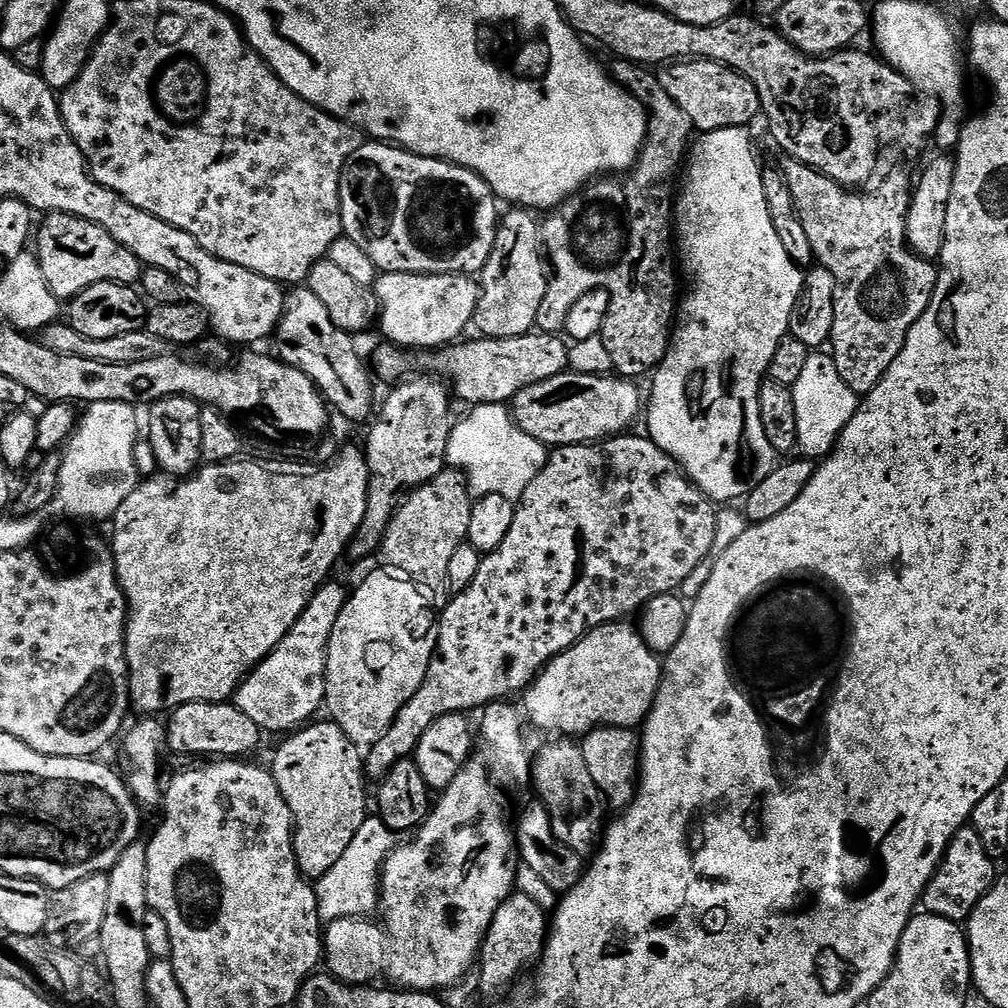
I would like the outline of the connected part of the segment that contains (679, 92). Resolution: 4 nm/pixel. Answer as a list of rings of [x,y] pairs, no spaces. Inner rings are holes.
[[[681,60],[659,69],[660,85],[686,114],[690,114],[693,129],[701,133],[723,128],[743,128],[761,115],[758,90],[740,72],[716,64],[712,60]]]

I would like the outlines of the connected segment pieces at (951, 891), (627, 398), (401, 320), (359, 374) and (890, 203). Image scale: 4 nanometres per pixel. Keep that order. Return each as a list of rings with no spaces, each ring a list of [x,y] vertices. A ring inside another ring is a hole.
[[[971,826],[961,828],[948,847],[948,855],[941,860],[940,867],[924,892],[923,907],[935,916],[944,916],[947,920],[967,921],[982,897],[998,879],[998,871],[992,864],[995,864],[993,857],[989,856],[976,829]]]
[[[565,370],[554,378],[538,382],[511,401],[514,419],[520,431],[530,434],[540,446],[591,444],[623,433],[642,416],[640,388],[628,378],[616,374],[597,374]]]
[[[385,272],[377,275],[374,299],[378,305],[378,329],[389,344],[401,350],[439,350],[459,341],[476,319],[479,283],[459,272]]]
[[[296,286],[287,293],[284,317],[276,327],[275,340],[279,359],[308,375],[335,411],[337,408],[348,420],[364,420],[368,415],[373,415],[373,377],[369,365],[368,368],[364,365],[352,341],[355,340],[353,333],[343,332],[334,326],[326,306],[322,306],[321,300],[308,287]]]
[[[791,158],[785,159],[785,161],[784,180],[788,183],[788,192],[792,195],[793,206],[796,207],[796,216],[800,219],[800,228],[804,231],[804,236],[808,239],[808,244],[812,247],[813,254],[816,255],[815,263],[819,267],[830,270],[830,274],[836,279],[834,330],[830,341],[830,355],[833,362],[838,366],[838,374],[842,374],[842,382],[846,382],[846,386],[850,386],[850,390],[854,390],[858,394],[867,394],[874,390],[874,386],[878,386],[878,382],[886,374],[886,370],[890,370],[894,358],[898,358],[898,354],[904,348],[908,331],[912,329],[914,322],[918,322],[918,318],[922,318],[926,306],[930,306],[932,295],[936,289],[938,279],[937,265],[933,261],[925,260],[922,256],[917,256],[909,248],[906,240],[906,214],[908,213],[908,201],[910,199],[910,180],[908,184],[906,177],[892,176],[885,182],[884,192],[872,192],[867,196],[864,190],[849,190],[845,185],[834,182],[828,176],[823,176],[818,170],[806,166],[802,162]]]

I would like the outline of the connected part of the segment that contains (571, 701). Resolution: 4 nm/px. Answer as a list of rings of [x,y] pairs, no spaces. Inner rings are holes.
[[[617,622],[615,624],[604,624],[600,628],[595,628],[593,632],[587,632],[585,636],[574,646],[570,646],[560,656],[555,656],[549,664],[540,669],[535,680],[530,687],[523,693],[524,712],[528,715],[528,720],[536,728],[541,728],[544,732],[556,732],[552,734],[563,734],[568,738],[580,738],[601,726],[611,726],[613,728],[631,728],[643,725],[648,719],[648,713],[652,710],[652,704],[656,701],[656,696],[660,692],[660,682],[662,679],[662,660],[657,653],[648,647],[644,637],[640,635],[635,627],[632,628],[628,622]]]

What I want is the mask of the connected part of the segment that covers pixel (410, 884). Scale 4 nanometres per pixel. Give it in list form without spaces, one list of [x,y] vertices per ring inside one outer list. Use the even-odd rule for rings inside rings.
[[[493,702],[483,709],[484,725],[478,728],[478,747],[475,749],[472,759],[460,771],[458,778],[454,778],[454,782],[450,782],[450,786],[439,793],[440,801],[437,804],[435,801],[431,805],[424,823],[420,825],[415,835],[409,839],[413,840],[409,844],[401,843],[389,854],[388,860],[380,874],[380,895],[382,897],[382,912],[384,908],[385,924],[371,924],[373,922],[371,919],[348,916],[345,920],[334,920],[327,925],[322,939],[326,949],[326,968],[333,976],[337,976],[338,979],[344,980],[348,984],[366,985],[379,981],[376,980],[379,976],[385,976],[388,979],[385,981],[391,982],[401,989],[435,993],[437,990],[452,987],[452,985],[459,980],[463,980],[465,976],[473,971],[480,954],[481,944],[484,941],[484,936],[487,934],[488,927],[491,926],[494,914],[497,913],[498,908],[506,902],[508,897],[513,894],[516,887],[518,845],[513,825],[508,825],[508,812],[504,809],[508,804],[508,796],[504,791],[507,788],[516,788],[519,784],[527,785],[532,779],[532,760],[530,759],[530,752],[528,756],[527,746],[524,745],[524,716],[514,705],[508,703],[512,702]]]

